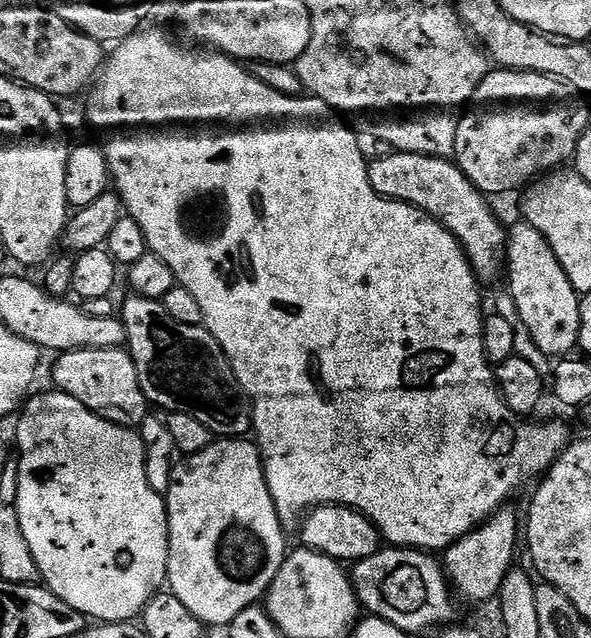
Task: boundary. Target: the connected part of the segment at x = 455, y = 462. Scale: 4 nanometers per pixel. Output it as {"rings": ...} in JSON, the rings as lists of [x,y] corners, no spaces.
{"rings":[[[136,32],[127,40],[118,42],[112,48],[115,49],[112,53],[110,50],[98,77],[90,86],[91,98],[87,101],[87,117],[95,129],[115,129],[108,135],[107,142],[102,142],[101,145],[107,160],[107,171],[110,180],[113,182],[114,192],[119,194],[119,200],[123,202],[126,216],[132,217],[137,223],[137,227],[143,232],[148,250],[155,253],[157,259],[161,259],[169,267],[169,271],[173,271],[178,288],[189,291],[189,295],[193,295],[193,299],[197,299],[197,304],[201,306],[203,325],[217,339],[217,343],[223,349],[223,354],[227,357],[227,362],[231,364],[231,369],[235,372],[239,386],[250,400],[253,433],[254,436],[259,436],[257,444],[260,453],[263,454],[263,470],[267,476],[267,486],[280,521],[283,522],[284,526],[291,527],[295,520],[296,524],[304,514],[314,509],[316,505],[344,505],[347,509],[355,509],[358,513],[366,515],[379,529],[380,538],[388,546],[400,549],[422,549],[424,551],[439,549],[438,551],[445,551],[454,541],[460,541],[466,533],[471,532],[478,525],[482,525],[484,521],[488,521],[498,509],[504,508],[508,504],[507,497],[513,496],[530,477],[542,478],[569,444],[567,429],[561,422],[547,421],[544,425],[527,425],[531,423],[521,423],[520,418],[515,416],[515,412],[504,403],[503,397],[499,393],[499,385],[495,382],[495,370],[491,362],[487,360],[483,350],[485,310],[483,310],[483,301],[479,298],[481,282],[476,277],[475,272],[472,271],[465,251],[459,245],[459,240],[441,222],[435,221],[425,211],[421,211],[404,201],[391,201],[387,197],[382,197],[371,186],[367,174],[369,162],[367,158],[361,155],[361,147],[357,147],[356,130],[350,124],[340,120],[320,97],[283,94],[247,73],[240,62],[224,57],[222,53],[214,51],[186,53],[185,50],[178,49],[163,33],[143,32]]]}

